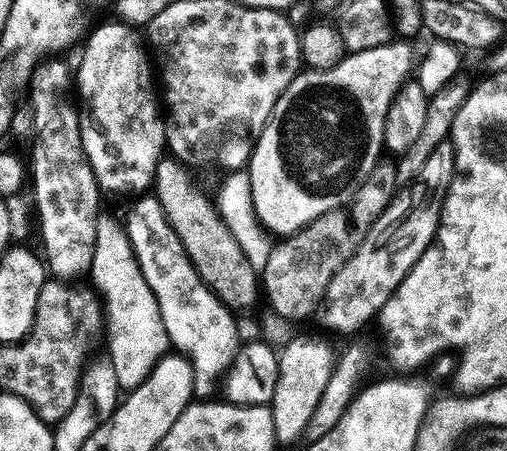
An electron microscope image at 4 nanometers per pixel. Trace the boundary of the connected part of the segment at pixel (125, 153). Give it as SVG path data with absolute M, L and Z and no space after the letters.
M114 22L90 32L85 41L87 48L79 59L77 95L83 98L84 107L79 132L100 188L131 195L154 184L155 170L165 155L167 129L148 48L134 26Z

